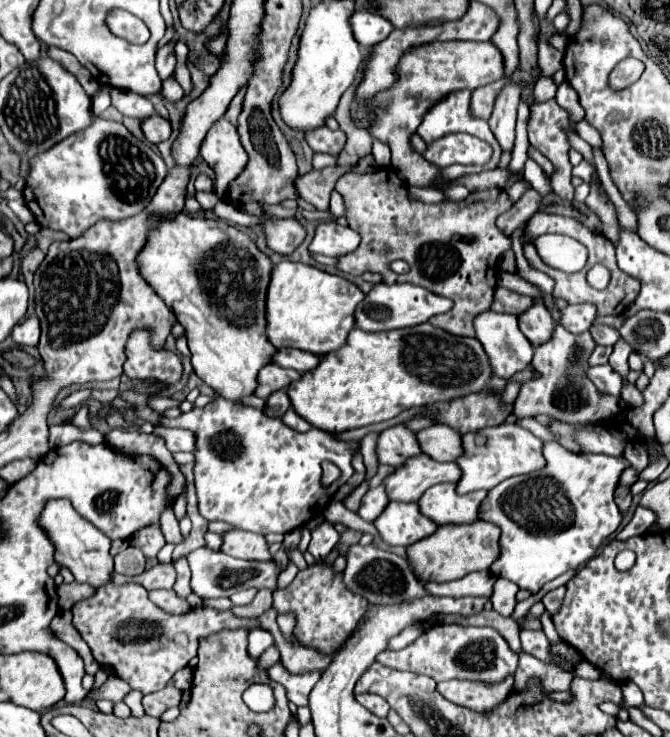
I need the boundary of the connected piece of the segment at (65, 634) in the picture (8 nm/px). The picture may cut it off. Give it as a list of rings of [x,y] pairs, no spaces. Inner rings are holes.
[[[61,610],[51,621],[50,627],[54,634],[66,644],[74,648],[85,662],[85,672],[95,674],[99,670],[99,664],[95,662],[87,643],[72,624],[72,612]]]

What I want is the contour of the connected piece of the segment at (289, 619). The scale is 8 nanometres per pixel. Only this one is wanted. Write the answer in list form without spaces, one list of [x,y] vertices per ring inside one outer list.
[[[291,613],[278,615],[277,623],[283,636],[287,636],[287,640],[291,640],[291,630],[295,627],[295,616]]]

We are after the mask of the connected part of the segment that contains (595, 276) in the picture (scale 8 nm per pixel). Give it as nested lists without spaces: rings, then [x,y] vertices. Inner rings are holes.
[[[596,264],[587,272],[587,282],[593,286],[593,288],[597,288],[597,290],[603,290],[603,288],[607,288],[607,284],[609,284],[609,276],[611,276],[611,272],[607,270],[607,268],[603,268],[603,266],[597,266],[599,270],[596,271]]]

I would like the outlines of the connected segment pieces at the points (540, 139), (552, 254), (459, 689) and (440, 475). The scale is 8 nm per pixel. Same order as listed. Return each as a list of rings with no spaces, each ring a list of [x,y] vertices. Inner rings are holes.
[[[555,98],[541,102],[541,104],[529,104],[529,112],[531,112],[531,116],[529,116],[529,142],[533,148],[537,148],[543,156],[547,156],[555,164],[557,170],[551,177],[553,192],[560,198],[571,202],[574,199],[575,188],[571,184],[573,166],[569,162],[571,144],[567,138],[567,132],[573,130],[573,122],[569,118],[569,112],[565,108],[561,108],[555,102]]]
[[[539,238],[535,242],[543,262],[563,272],[579,272],[587,262],[587,248],[573,238]]]
[[[511,676],[501,684],[485,684],[485,682],[469,682],[469,680],[449,680],[437,684],[437,692],[441,692],[445,700],[469,708],[473,712],[485,712],[497,706],[511,690],[513,690]]]
[[[427,454],[409,458],[385,480],[389,500],[417,502],[427,488],[441,482],[457,482],[461,476],[455,462],[437,462]]]

